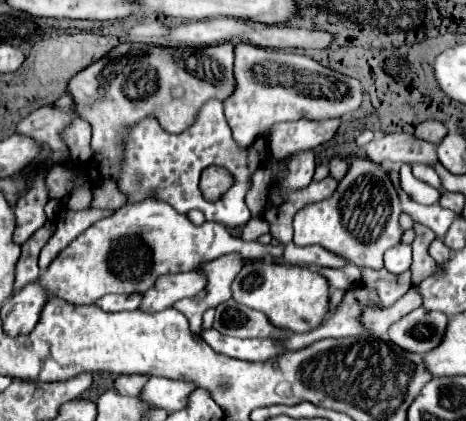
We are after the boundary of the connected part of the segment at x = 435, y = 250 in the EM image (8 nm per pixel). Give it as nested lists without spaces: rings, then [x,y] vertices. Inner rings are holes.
[[[434,239],[432,243],[430,243],[430,255],[438,261],[438,263],[442,263],[442,261],[446,261],[448,257],[450,257],[450,249],[440,241],[440,239]]]

